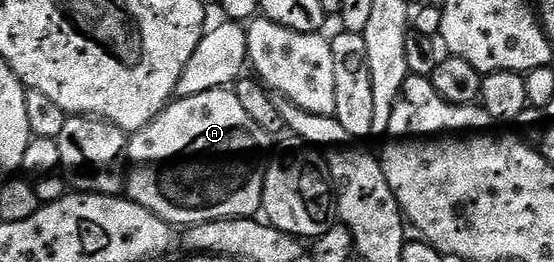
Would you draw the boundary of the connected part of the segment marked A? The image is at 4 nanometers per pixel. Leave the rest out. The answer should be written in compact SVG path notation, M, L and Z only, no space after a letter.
M228 88L174 100L151 124L144 125L128 138L128 196L173 227L188 227L228 217L252 217L261 209L267 158L271 153L269 137L266 129L259 127L259 123L243 111L236 92Z

